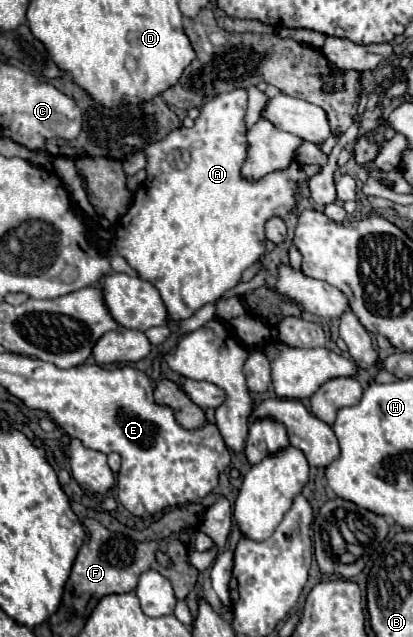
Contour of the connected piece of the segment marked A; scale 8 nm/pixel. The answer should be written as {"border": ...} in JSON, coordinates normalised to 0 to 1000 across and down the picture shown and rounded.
{"border":[[[567,140],[538,149],[523,149],[513,159],[489,165],[484,184],[465,203],[426,203],[402,218],[378,221],[354,231],[358,278],[329,297],[324,316],[291,344],[281,359],[281,394],[329,422],[334,435],[363,441],[383,457],[407,488],[407,504],[460,501],[489,479],[523,476],[538,460],[567,451],[586,438],[586,425],[605,419],[620,407],[634,403],[644,391],[639,350],[644,344],[673,338],[688,341],[712,325],[712,303],[726,290],[775,272],[794,246],[760,228],[731,224],[717,237],[712,253],[692,268],[659,272],[620,287],[581,278],[581,262],[596,250],[596,177],[600,146],[596,140]]]}

